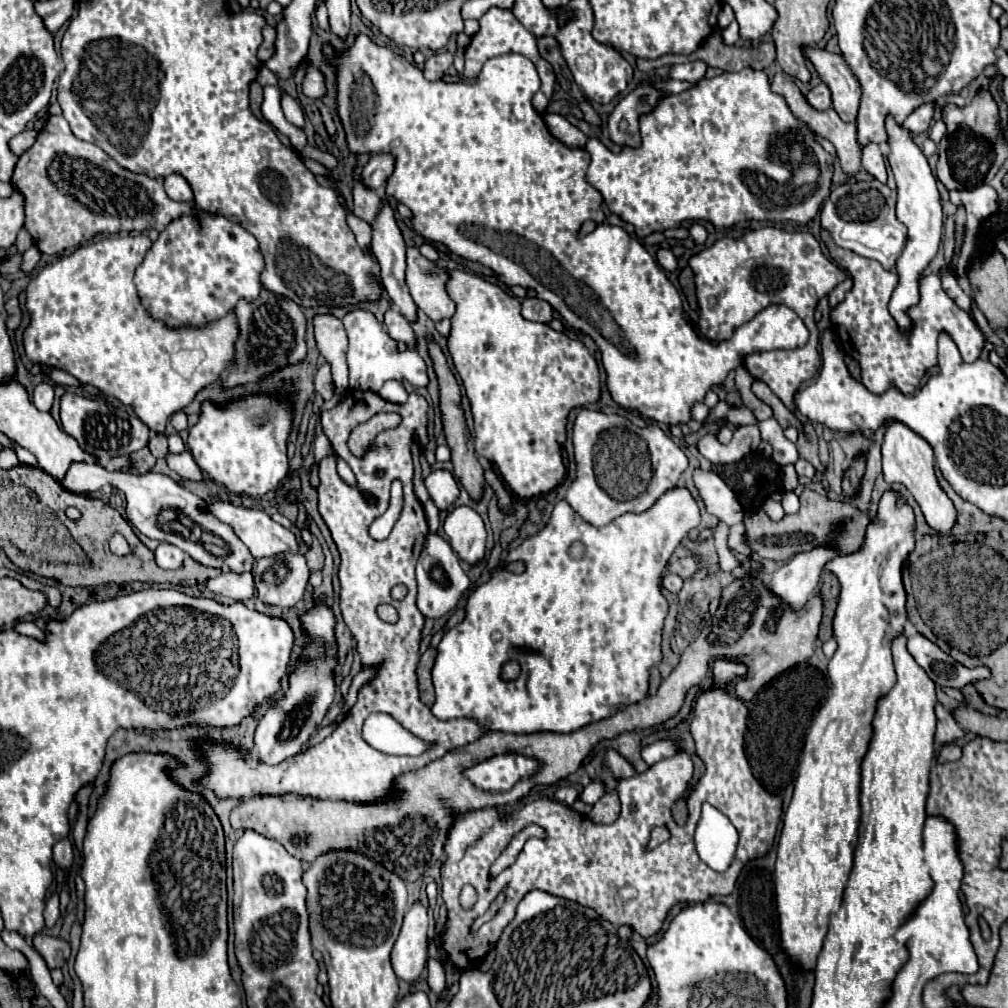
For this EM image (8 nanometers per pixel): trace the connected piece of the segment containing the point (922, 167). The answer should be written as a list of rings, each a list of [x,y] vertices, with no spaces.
[[[894,119],[886,121],[888,127],[888,145],[890,145],[890,167],[898,183],[898,205],[896,205],[896,217],[908,227],[908,241],[902,251],[902,255],[896,261],[898,271],[898,285],[892,293],[892,299],[888,303],[888,309],[892,317],[896,319],[896,325],[902,333],[912,329],[912,319],[908,317],[908,309],[914,307],[920,301],[920,279],[924,277],[924,269],[938,253],[940,241],[942,241],[942,207],[940,207],[940,193],[936,187],[936,177],[930,171],[930,165],[920,151],[920,147],[912,141],[910,133],[896,125]]]

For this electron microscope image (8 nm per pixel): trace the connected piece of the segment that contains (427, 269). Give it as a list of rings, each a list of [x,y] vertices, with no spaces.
[[[416,247],[406,249],[406,285],[418,309],[432,321],[450,319],[454,301],[446,293],[448,271],[420,255]]]

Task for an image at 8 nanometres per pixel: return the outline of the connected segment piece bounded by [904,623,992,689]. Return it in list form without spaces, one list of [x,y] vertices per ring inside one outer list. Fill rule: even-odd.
[[[912,623],[904,625],[908,639],[908,651],[916,659],[916,663],[930,675],[930,679],[942,687],[962,689],[968,683],[976,683],[980,679],[990,677],[990,669],[980,667],[964,667],[958,661],[954,661],[950,655],[946,655],[936,643],[928,641],[924,635],[920,635]]]

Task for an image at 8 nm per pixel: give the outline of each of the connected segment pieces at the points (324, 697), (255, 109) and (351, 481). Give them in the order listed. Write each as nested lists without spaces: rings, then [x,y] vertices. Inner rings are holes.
[[[318,597],[314,601],[314,607],[304,611],[300,615],[302,629],[310,635],[310,639],[300,647],[298,661],[294,663],[294,669],[290,673],[290,687],[282,699],[278,699],[266,715],[260,719],[256,737],[254,737],[254,747],[258,751],[258,759],[264,763],[276,765],[296,753],[300,753],[302,745],[310,739],[310,735],[320,727],[322,719],[328,713],[328,707],[334,701],[336,693],[336,683],[334,683],[334,669],[338,665],[338,643],[336,643],[336,619],[326,603],[326,597]],[[284,725],[292,725],[292,735],[282,739],[280,733]]]
[[[252,81],[250,83],[250,109],[252,113],[262,119],[262,113],[260,113],[260,103],[262,103],[262,85],[258,81]]]
[[[338,459],[337,461],[337,469],[338,469],[338,474],[340,477],[350,485],[350,487],[356,487],[358,483],[356,483],[356,477],[354,477],[354,473],[352,473],[352,469],[348,467],[348,464],[342,460]]]

